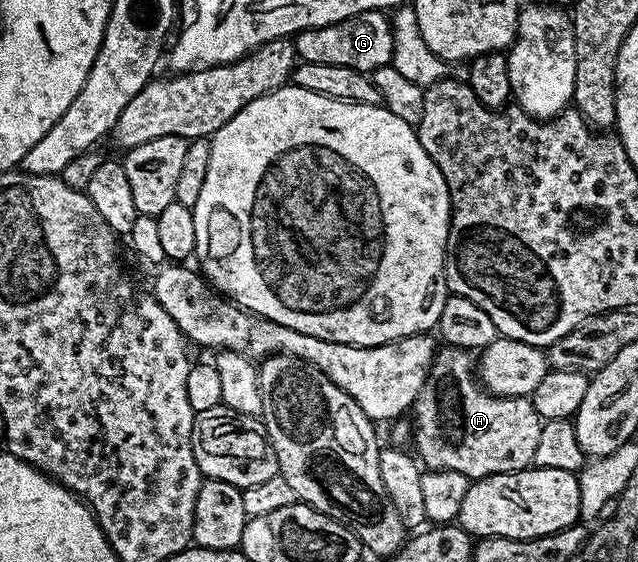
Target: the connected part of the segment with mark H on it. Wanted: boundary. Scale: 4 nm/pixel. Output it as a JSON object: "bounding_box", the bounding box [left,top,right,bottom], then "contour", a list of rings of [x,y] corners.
{"bounding_box":[411,347,543,479],"contour":[[[452,347],[436,350],[429,378],[423,383],[411,410],[412,416],[417,416],[411,437],[414,442],[417,440],[416,456],[420,464],[426,470],[459,471],[470,479],[530,468],[543,424],[532,400],[490,395],[479,387],[474,369],[470,350]]]}

